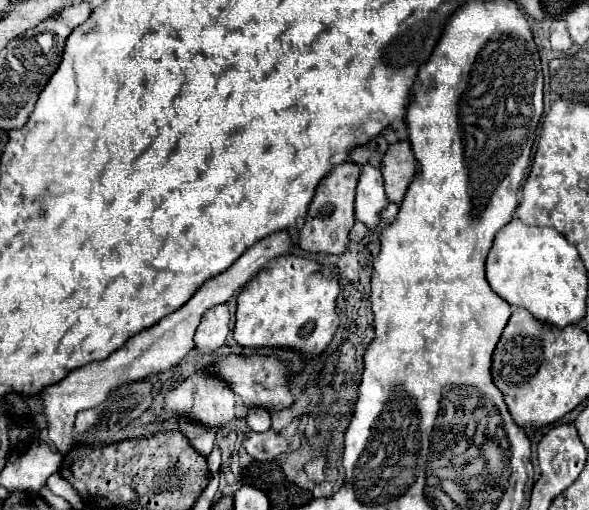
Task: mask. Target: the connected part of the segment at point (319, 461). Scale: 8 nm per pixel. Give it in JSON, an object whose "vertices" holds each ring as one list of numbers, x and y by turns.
{"vertices":[[316,456,312,460,308,460,304,464,304,472,308,474,308,478,316,484,322,484,326,480,326,474,324,474,324,468,326,468,326,458,322,456]]}

